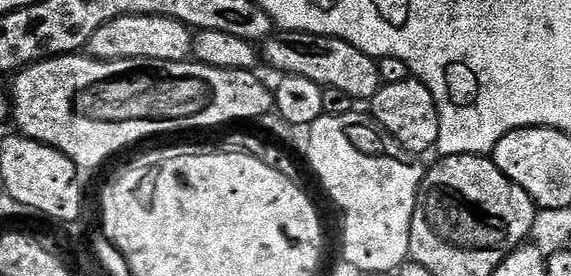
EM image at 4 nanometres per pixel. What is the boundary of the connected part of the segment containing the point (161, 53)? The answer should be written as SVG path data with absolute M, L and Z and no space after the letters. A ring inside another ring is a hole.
M122 16L105 22L101 30L89 38L85 52L95 60L187 60L192 55L192 29L173 18L160 16Z

